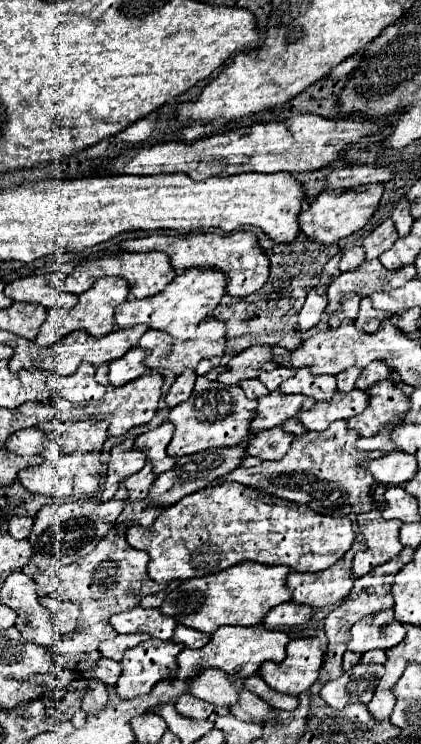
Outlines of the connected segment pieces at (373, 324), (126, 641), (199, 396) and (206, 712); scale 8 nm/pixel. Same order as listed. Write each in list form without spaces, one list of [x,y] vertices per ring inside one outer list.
[[[362,298],[362,302],[360,302],[360,312],[358,312],[358,318],[356,318],[356,322],[354,322],[354,326],[358,328],[358,330],[362,330],[362,332],[376,332],[378,328],[380,328],[380,324],[384,322],[388,318],[388,314],[386,312],[382,312],[382,310],[376,310],[374,306],[372,306],[372,300],[370,298]]]
[[[118,634],[118,636],[112,638],[112,640],[100,642],[98,650],[100,650],[100,654],[102,654],[104,658],[110,658],[110,660],[120,662],[122,656],[126,654],[126,650],[138,646],[140,642],[144,642],[144,640],[148,640],[148,638],[150,638],[148,634]]]
[[[200,376],[196,380],[192,396],[178,408],[170,410],[170,422],[176,426],[176,430],[172,442],[168,444],[168,454],[172,458],[178,458],[208,448],[228,448],[246,442],[250,436],[250,422],[254,418],[254,408],[256,400],[246,398],[244,390],[238,384],[226,386],[222,382],[210,382]]]
[[[182,694],[180,700],[176,702],[176,712],[186,716],[186,718],[196,718],[196,720],[216,720],[218,716],[226,716],[230,710],[214,706],[210,702],[202,702],[200,698],[194,698],[192,694]]]

